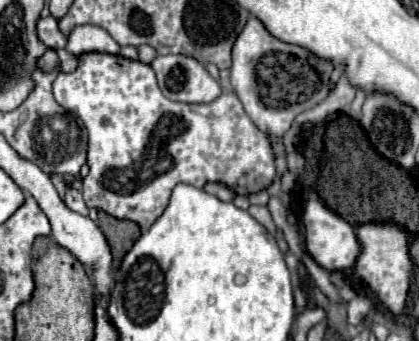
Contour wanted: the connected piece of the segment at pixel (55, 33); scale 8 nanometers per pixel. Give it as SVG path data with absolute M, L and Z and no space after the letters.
M46 17L46 19L40 19L38 25L38 37L52 49L64 49L66 47L66 35L58 29L58 19L56 17Z

